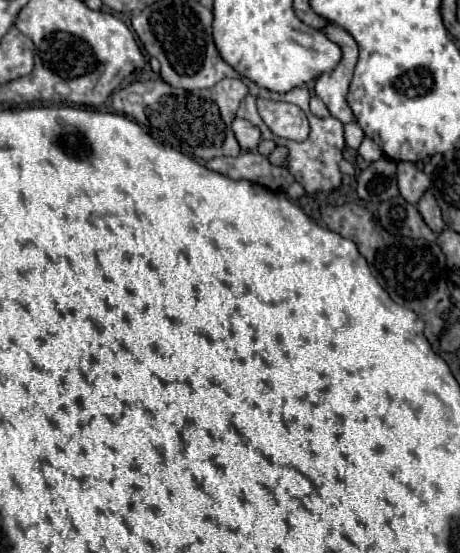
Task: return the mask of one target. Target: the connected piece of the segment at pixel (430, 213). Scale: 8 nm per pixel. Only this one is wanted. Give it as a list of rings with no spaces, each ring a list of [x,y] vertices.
[[[426,191],[418,203],[418,211],[420,215],[424,217],[426,225],[434,231],[434,233],[440,233],[444,229],[444,221],[442,221],[442,215],[440,215],[440,207],[434,199],[434,195],[430,191]]]

